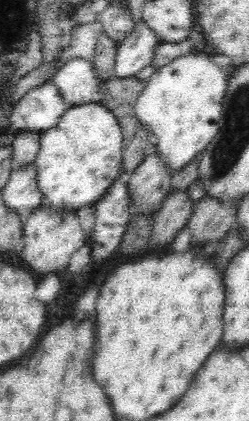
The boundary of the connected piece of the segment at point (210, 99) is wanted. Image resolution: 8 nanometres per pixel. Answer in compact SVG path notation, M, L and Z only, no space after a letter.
M199 49L186 50L182 56L175 58L170 64L165 64L157 69L147 80L142 94L138 97L134 113L148 131L158 137L156 149L168 163L174 173L181 169L188 161L200 154L217 135L221 120L222 102L227 91L228 74L214 64L212 56Z

